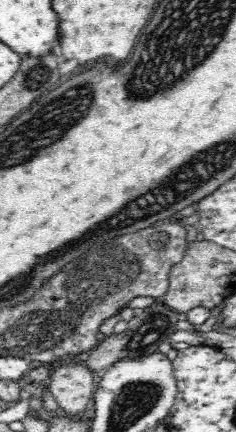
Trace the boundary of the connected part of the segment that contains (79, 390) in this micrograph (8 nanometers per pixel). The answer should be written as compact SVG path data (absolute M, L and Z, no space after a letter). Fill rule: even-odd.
M70 362L57 365L49 375L49 389L65 414L78 416L87 408L94 394L97 375L83 363Z

